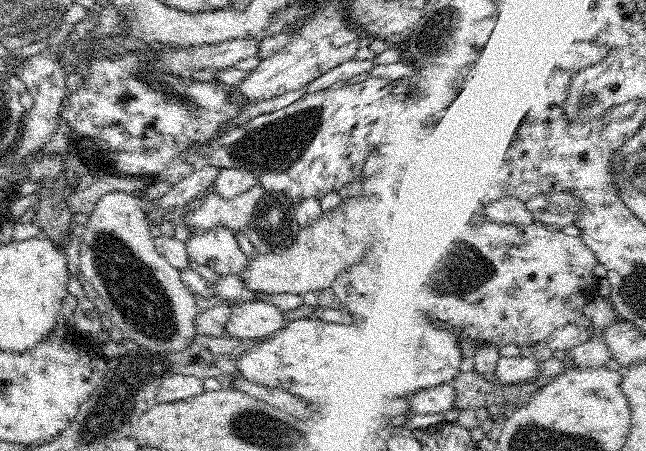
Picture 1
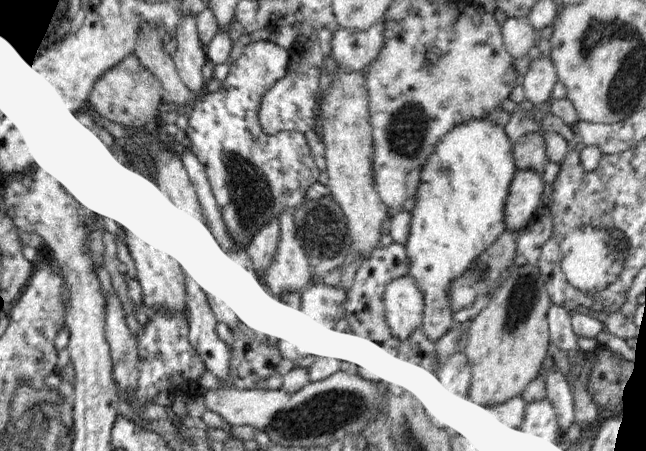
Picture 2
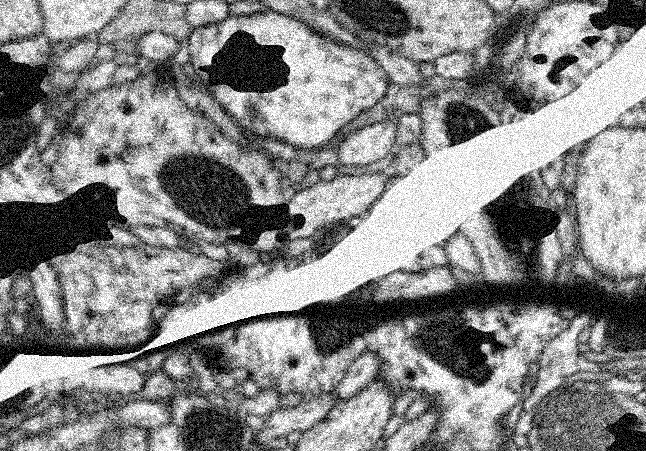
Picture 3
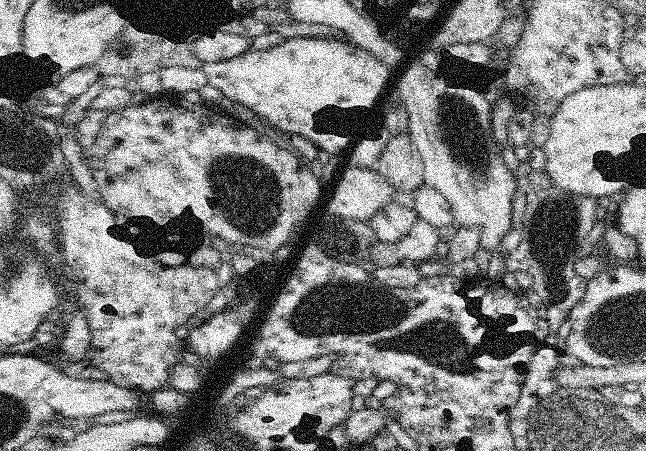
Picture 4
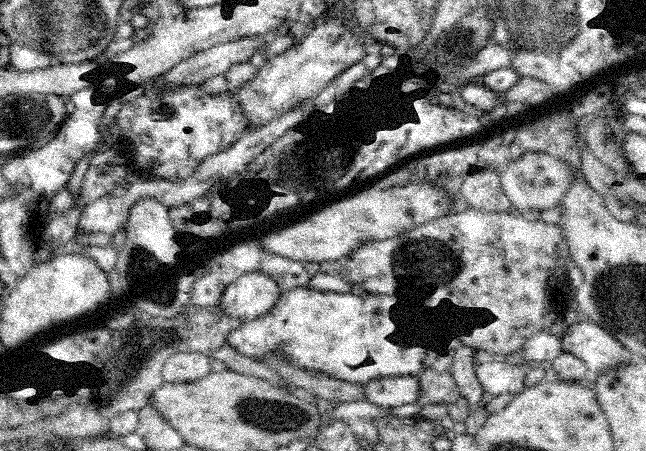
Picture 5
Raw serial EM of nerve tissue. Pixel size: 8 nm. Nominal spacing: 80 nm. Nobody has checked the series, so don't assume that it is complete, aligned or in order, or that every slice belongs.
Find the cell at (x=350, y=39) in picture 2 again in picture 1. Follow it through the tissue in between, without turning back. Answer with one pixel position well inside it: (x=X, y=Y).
(x=509, y=210)

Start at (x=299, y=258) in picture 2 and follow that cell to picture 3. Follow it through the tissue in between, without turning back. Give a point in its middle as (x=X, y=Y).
(x=399, y=285)

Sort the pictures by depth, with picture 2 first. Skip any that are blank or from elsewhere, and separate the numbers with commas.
2, 5, 1, 3, 4

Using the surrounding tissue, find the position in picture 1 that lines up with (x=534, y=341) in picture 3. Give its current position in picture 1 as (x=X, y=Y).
(x=80, y=102)

